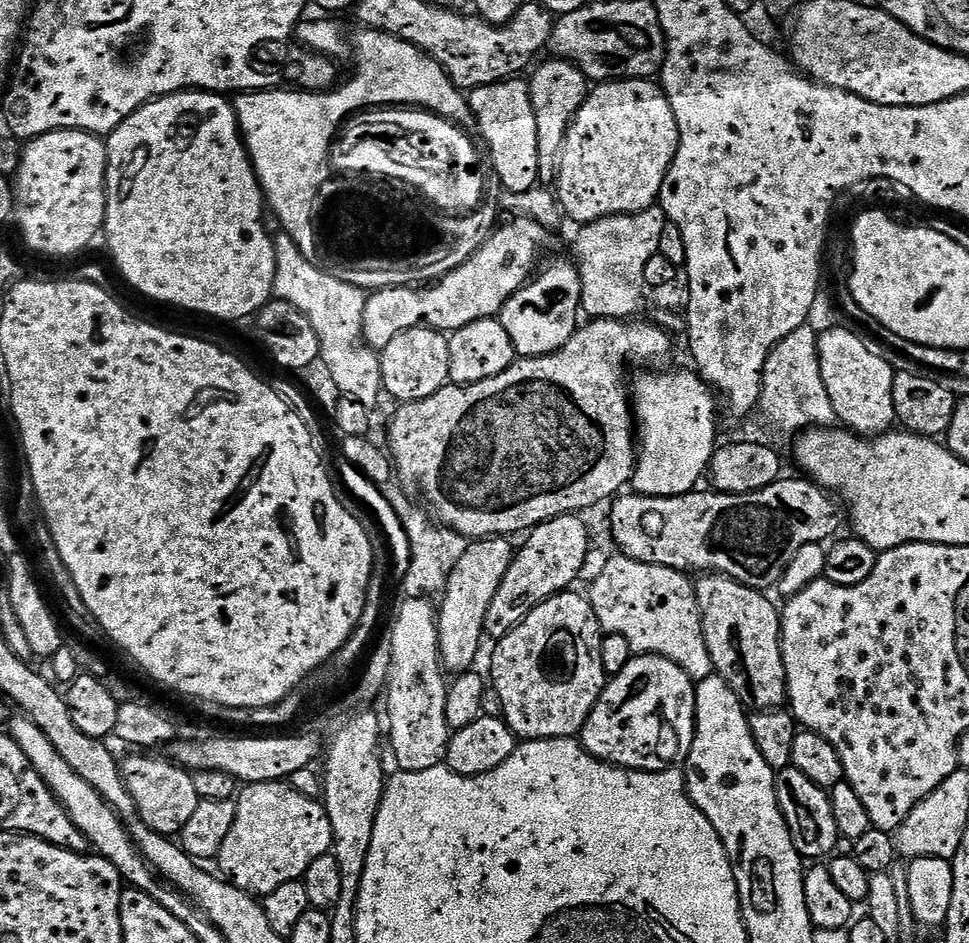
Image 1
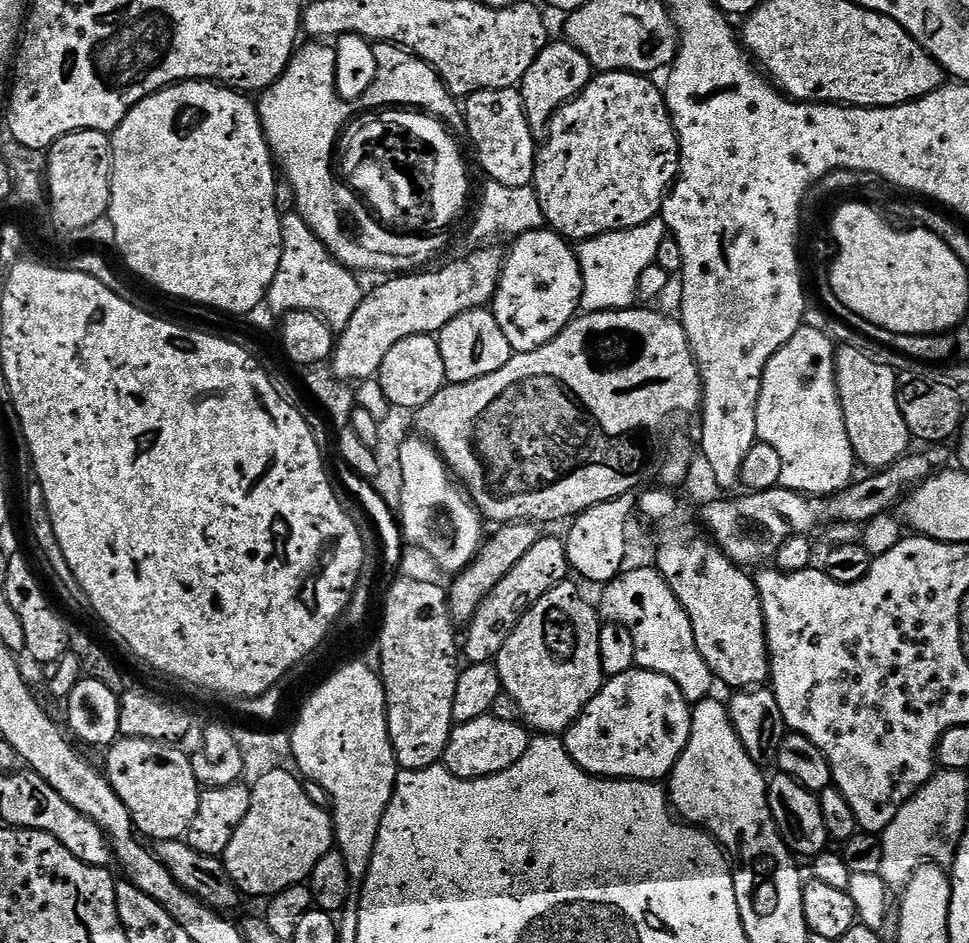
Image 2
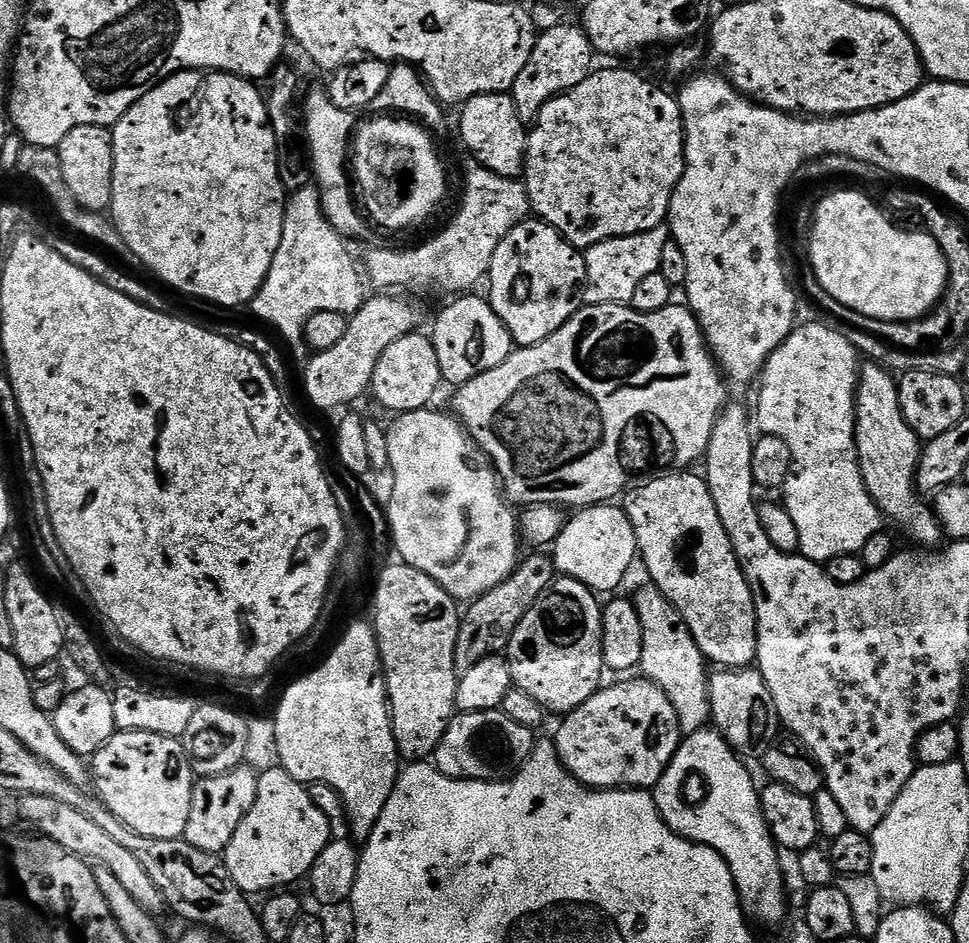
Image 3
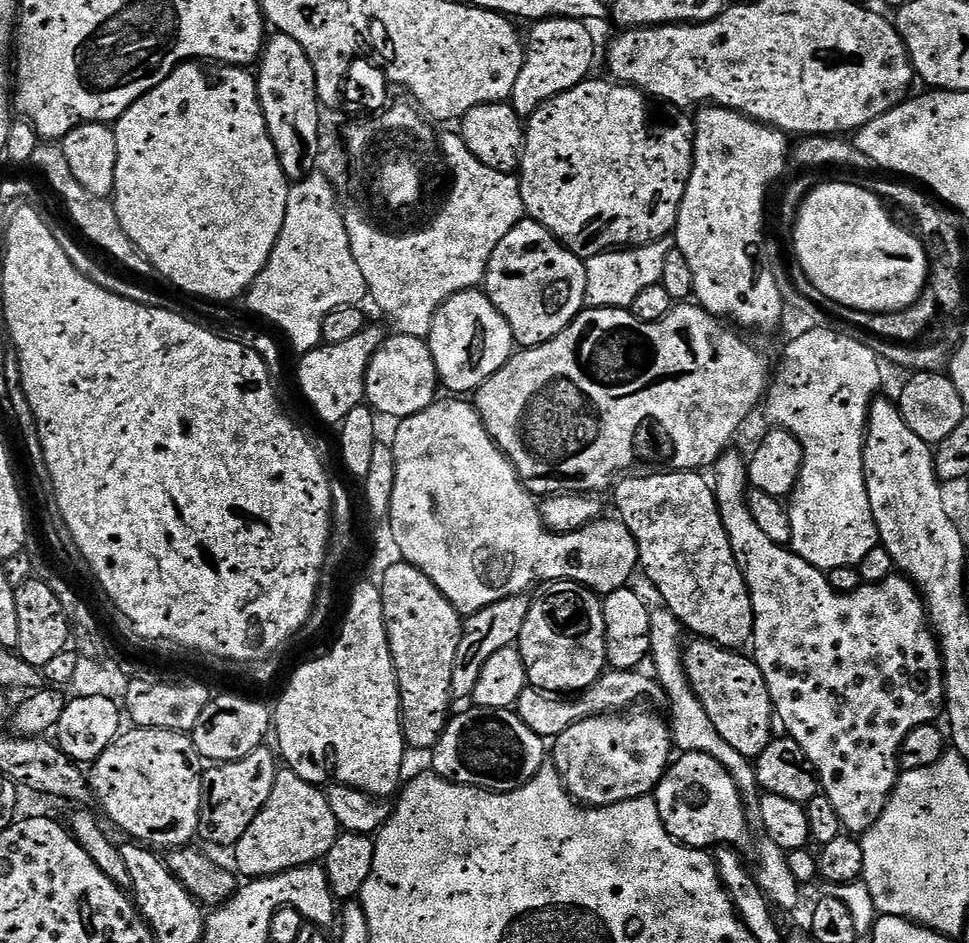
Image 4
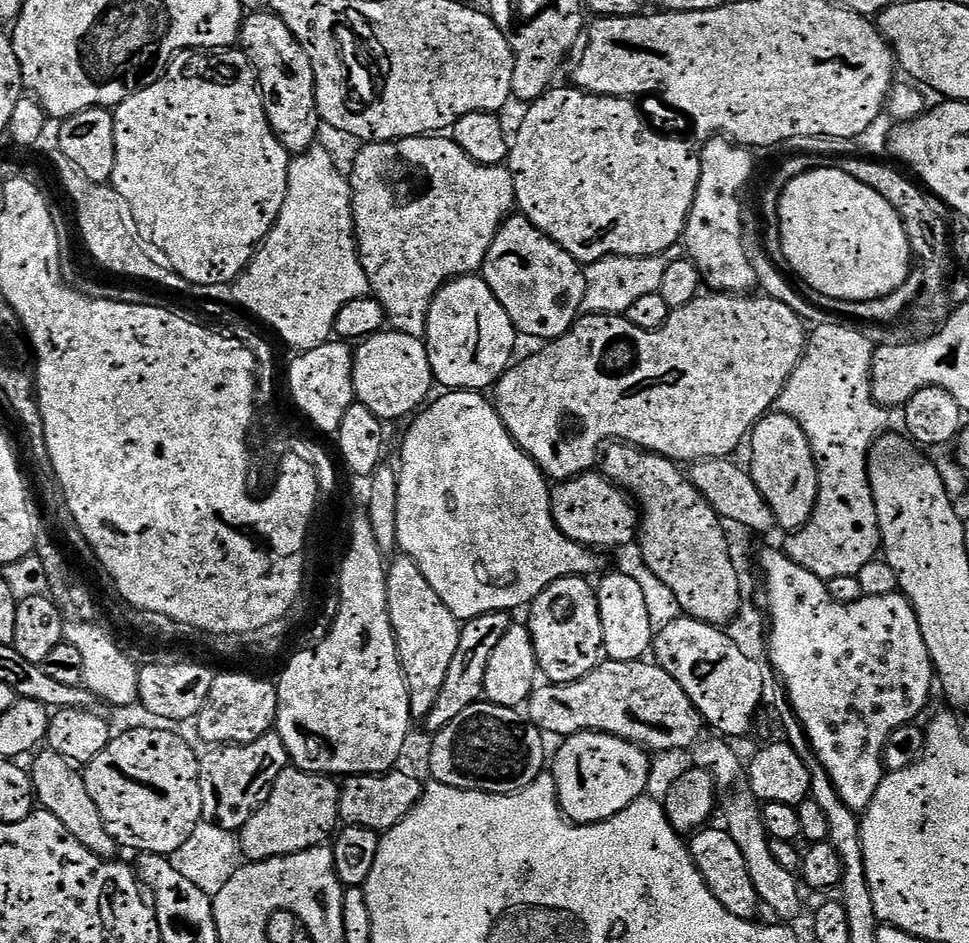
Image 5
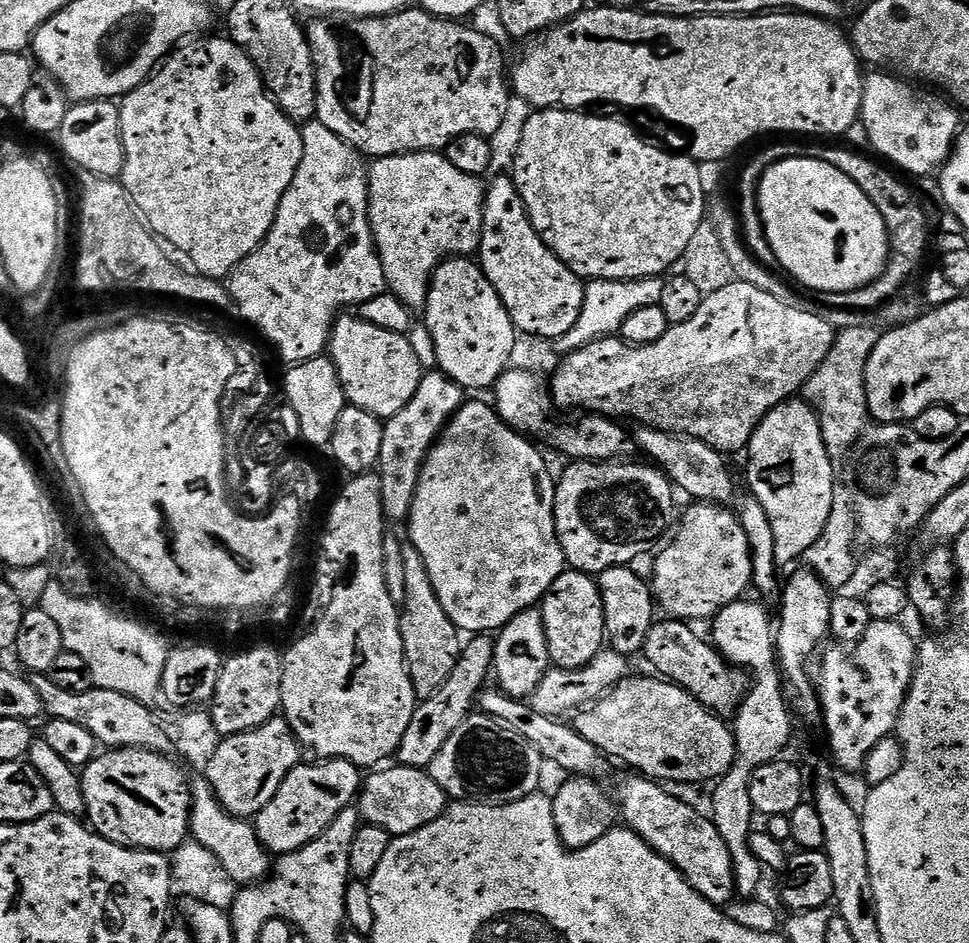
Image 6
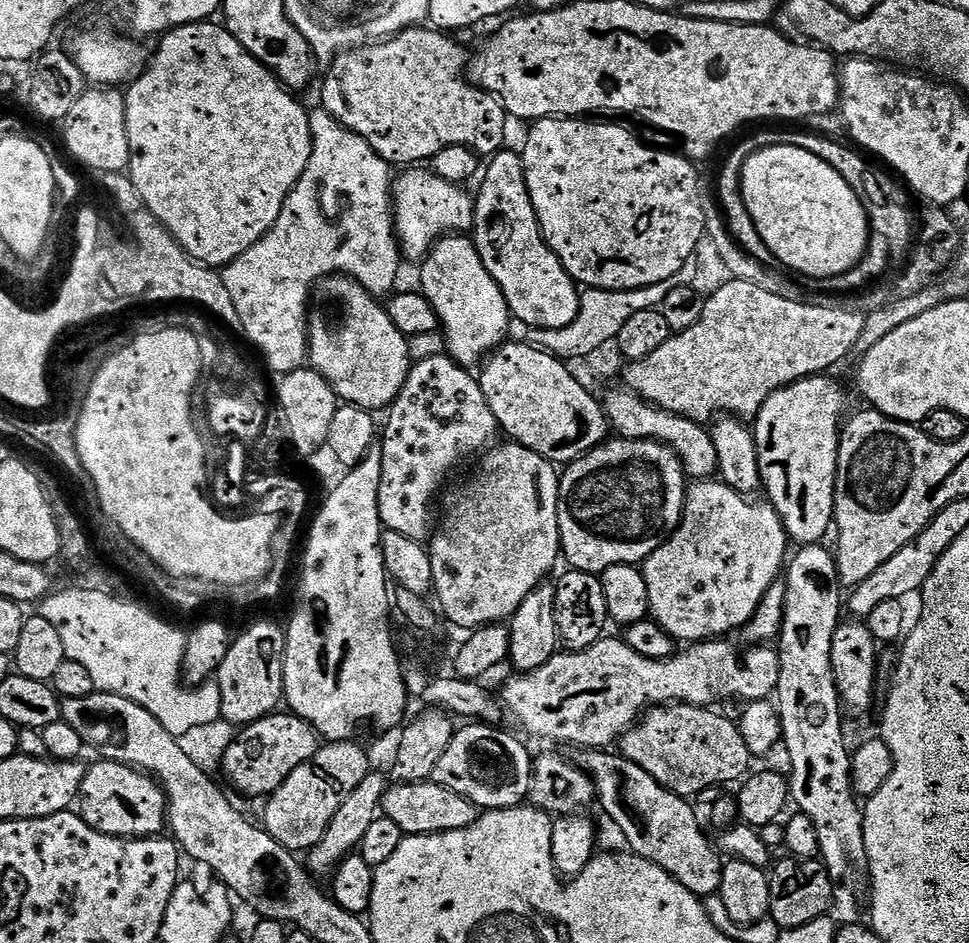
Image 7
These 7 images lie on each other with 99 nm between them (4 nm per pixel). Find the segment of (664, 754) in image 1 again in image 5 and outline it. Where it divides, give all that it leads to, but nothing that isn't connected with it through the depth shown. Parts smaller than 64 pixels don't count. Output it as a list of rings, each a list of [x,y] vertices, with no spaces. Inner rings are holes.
[[[579,732],[563,737],[561,744],[564,745],[557,750],[556,757],[553,760],[551,757],[550,771],[556,783],[556,797],[560,809],[573,824],[597,824],[614,818],[614,814],[626,810],[649,791],[648,779],[652,776],[653,757],[634,742],[605,732]]]

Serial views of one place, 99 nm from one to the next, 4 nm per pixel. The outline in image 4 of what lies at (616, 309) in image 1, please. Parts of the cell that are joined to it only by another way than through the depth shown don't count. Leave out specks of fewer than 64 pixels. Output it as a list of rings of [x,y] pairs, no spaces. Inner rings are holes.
[[[664,240],[651,244],[625,246],[619,250],[599,252],[586,261],[586,301],[593,308],[631,309],[634,298],[646,290],[646,286],[660,283],[662,269],[666,266],[666,254],[670,250]]]

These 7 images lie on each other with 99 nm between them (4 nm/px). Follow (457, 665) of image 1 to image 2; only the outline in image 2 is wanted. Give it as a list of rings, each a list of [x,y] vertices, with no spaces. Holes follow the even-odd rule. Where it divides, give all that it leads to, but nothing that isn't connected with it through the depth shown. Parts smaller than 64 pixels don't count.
[[[530,520],[502,524],[495,529],[497,532],[493,536],[491,533],[480,545],[478,555],[453,579],[456,581],[452,588],[447,589],[448,609],[457,625],[467,625],[474,618],[482,598],[486,598],[486,594],[490,594],[490,590],[494,590],[494,586],[498,586],[498,582],[502,582],[502,578],[506,578],[506,574],[514,570],[514,566],[518,566],[520,559],[526,555],[526,550],[530,550],[530,546],[540,540],[542,532],[536,528],[539,527]]]

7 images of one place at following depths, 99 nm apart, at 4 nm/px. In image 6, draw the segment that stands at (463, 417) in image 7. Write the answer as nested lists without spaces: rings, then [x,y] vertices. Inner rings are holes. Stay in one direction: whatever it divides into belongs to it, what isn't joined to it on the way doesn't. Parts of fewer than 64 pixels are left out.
[[[439,370],[425,371],[418,382],[418,390],[414,390],[414,398],[398,410],[398,414],[384,420],[382,434],[382,454],[378,465],[378,475],[382,486],[382,506],[384,515],[391,521],[407,521],[408,512],[412,509],[414,494],[418,486],[420,471],[428,451],[440,439],[440,433],[447,426],[461,406],[466,402],[465,389]]]

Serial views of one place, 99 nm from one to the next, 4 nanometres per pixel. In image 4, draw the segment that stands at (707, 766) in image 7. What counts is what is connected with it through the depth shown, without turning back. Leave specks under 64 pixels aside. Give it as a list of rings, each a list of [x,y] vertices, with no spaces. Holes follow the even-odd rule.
[[[608,670],[604,675],[598,677],[583,692],[565,698],[563,695],[547,692],[541,688],[527,687],[518,694],[518,702],[515,706],[515,713],[534,734],[545,738],[555,738],[562,735],[574,722],[582,722],[591,716],[602,716],[615,714],[621,710],[628,710],[633,707],[643,696],[652,696],[658,692],[658,685],[651,675],[643,676],[640,670]]]

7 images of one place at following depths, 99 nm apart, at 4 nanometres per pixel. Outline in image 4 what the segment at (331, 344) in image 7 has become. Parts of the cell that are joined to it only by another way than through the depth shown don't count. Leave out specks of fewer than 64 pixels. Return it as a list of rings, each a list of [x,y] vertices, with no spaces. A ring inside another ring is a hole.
[[[389,335],[373,354],[368,372],[364,376],[367,403],[381,417],[403,418],[426,410],[438,399],[436,388],[438,389],[438,377],[427,339],[419,340],[413,336]]]

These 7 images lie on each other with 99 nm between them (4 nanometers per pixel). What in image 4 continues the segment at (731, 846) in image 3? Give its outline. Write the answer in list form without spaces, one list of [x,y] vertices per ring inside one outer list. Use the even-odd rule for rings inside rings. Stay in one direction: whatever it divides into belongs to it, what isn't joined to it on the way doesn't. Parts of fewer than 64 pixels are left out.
[[[710,754],[677,755],[656,787],[654,799],[666,830],[688,848],[740,846],[748,836],[749,809],[740,795],[740,787],[730,778],[726,766]]]

